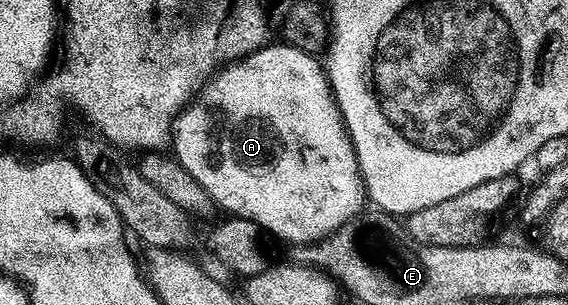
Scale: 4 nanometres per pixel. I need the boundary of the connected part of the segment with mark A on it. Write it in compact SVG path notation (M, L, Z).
M270 43L259 51L250 53L248 57L239 57L222 64L216 74L208 78L197 90L193 100L177 114L171 134L171 153L175 160L196 179L199 187L203 187L203 191L214 206L217 204L219 208L226 209L224 211L226 214L254 221L266 234L274 233L285 241L294 241L294 246L300 247L328 237L336 229L348 223L352 217L357 216L362 212L364 205L361 204L366 204L367 194L365 184L361 182L359 163L349 132L345 129L345 120L341 118L337 100L333 98L333 89L329 85L322 62L314 54L304 53L299 47L288 43L280 44Z

